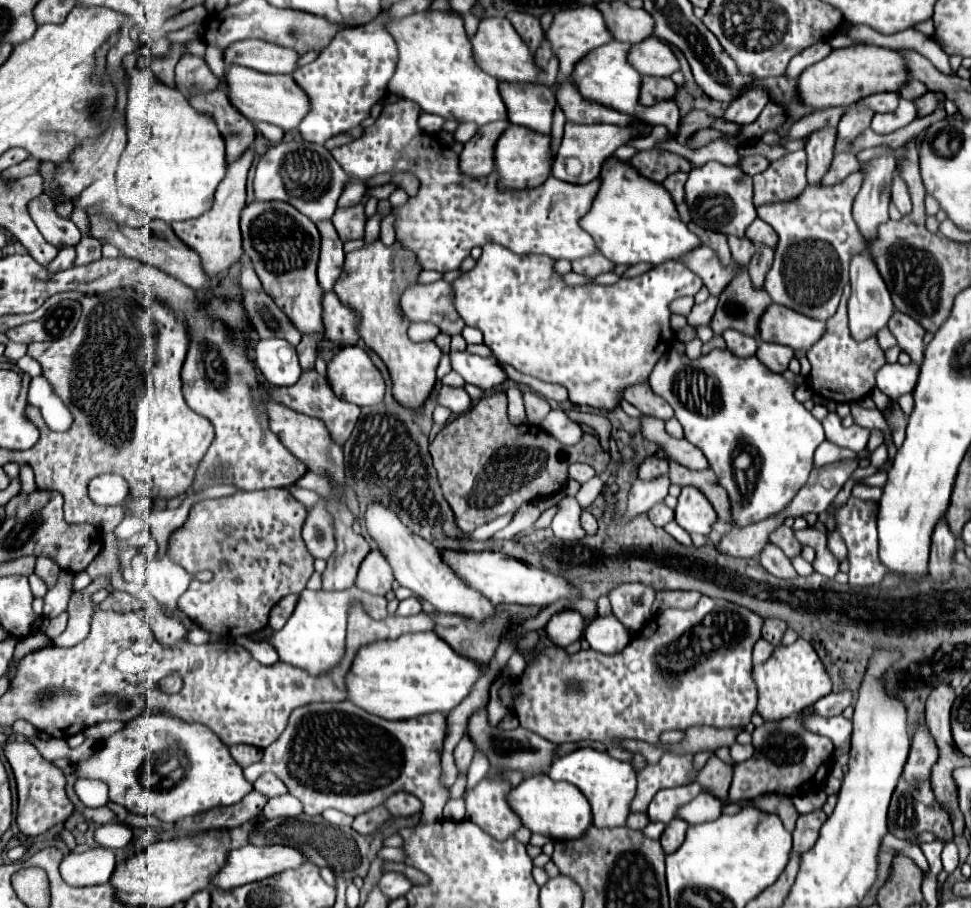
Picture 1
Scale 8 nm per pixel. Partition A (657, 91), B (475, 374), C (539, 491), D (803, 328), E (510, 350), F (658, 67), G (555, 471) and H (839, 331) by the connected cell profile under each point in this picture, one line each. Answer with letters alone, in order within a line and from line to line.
A
B
C G
D
E
F
H

